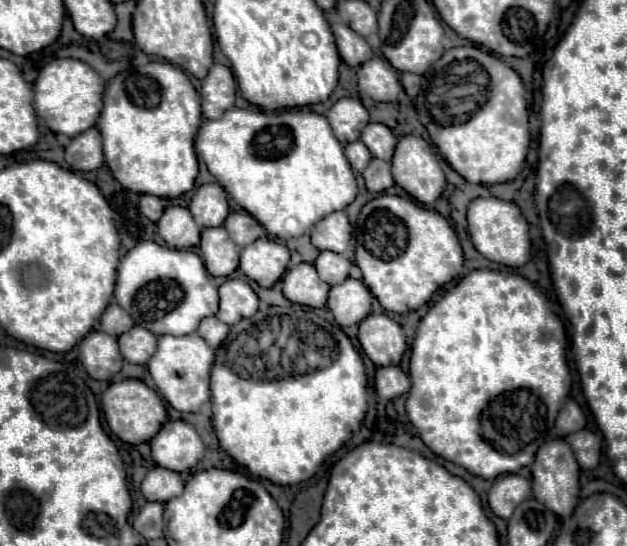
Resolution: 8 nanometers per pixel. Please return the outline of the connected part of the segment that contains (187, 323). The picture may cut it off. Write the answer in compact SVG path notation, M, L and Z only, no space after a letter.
M138 242L120 258L114 296L138 326L154 334L192 334L202 318L218 312L218 288L210 282L198 254L166 248L156 242Z

